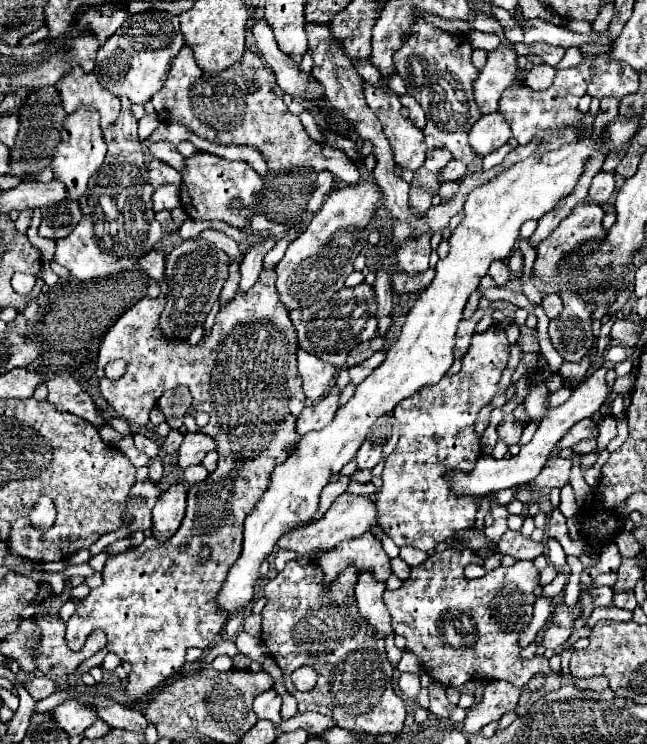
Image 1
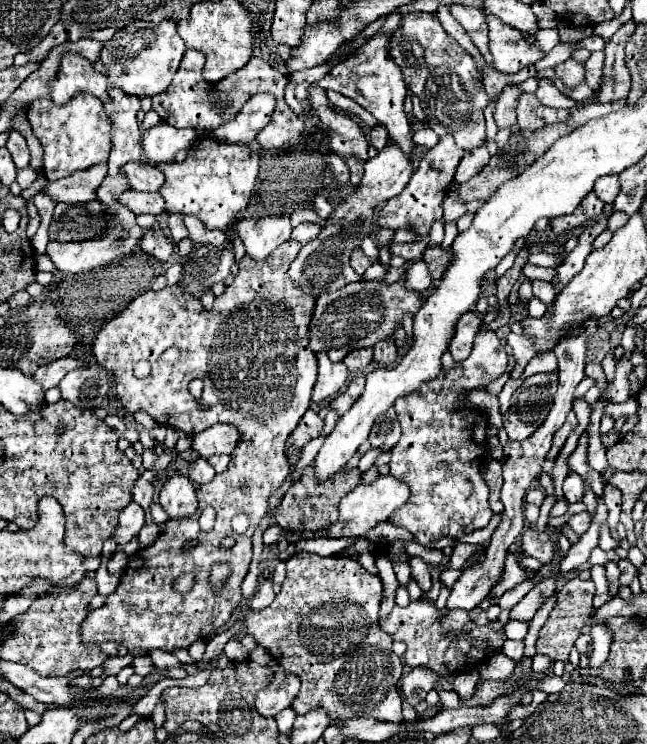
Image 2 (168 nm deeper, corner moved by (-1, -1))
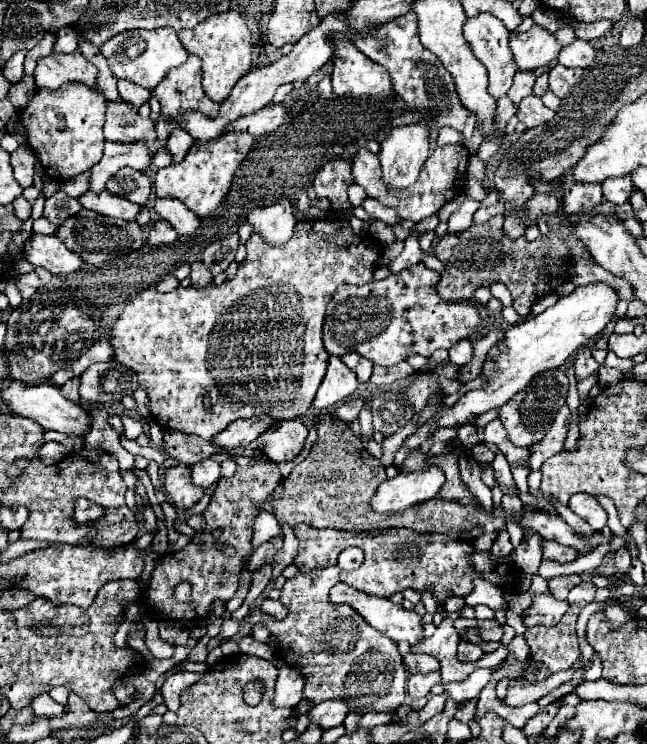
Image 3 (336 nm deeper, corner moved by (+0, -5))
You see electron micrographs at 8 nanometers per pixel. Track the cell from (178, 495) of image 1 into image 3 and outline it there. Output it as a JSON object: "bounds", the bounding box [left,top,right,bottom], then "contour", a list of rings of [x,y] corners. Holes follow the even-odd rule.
{"bounds":[163,464,205,508],"contour":[[[177,464],[177,466],[167,468],[163,488],[165,488],[165,494],[169,496],[171,504],[177,508],[195,506],[205,492],[191,482],[191,470],[185,464]]]}

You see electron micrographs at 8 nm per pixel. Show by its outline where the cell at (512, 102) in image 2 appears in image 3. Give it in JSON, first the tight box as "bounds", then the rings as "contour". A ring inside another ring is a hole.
{"bounds":[507,70,535,106],"contour":[[[517,70],[515,80],[513,80],[513,86],[511,86],[509,92],[507,92],[509,100],[511,100],[515,106],[519,106],[519,102],[533,92],[533,84],[535,84],[535,76],[533,76],[531,72]]]}

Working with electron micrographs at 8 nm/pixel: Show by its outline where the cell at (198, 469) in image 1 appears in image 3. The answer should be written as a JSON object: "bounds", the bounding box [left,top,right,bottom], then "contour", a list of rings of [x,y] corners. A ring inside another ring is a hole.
{"bounds":[189,460,221,488],"contour":[[[201,460],[201,462],[197,462],[197,464],[193,464],[193,466],[189,466],[191,468],[191,480],[193,480],[193,484],[195,486],[199,486],[199,488],[211,488],[213,484],[217,484],[217,480],[221,478],[221,472],[219,472],[219,462],[215,462],[215,460]]]}

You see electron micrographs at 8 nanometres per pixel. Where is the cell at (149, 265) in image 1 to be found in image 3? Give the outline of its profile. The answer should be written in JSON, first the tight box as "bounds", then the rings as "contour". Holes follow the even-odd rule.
{"bounds":[147,220,177,246],"contour":[[[157,220],[151,230],[149,230],[149,236],[147,236],[147,242],[151,246],[161,246],[161,244],[171,244],[177,240],[177,234],[173,230],[173,226],[165,220]]]}

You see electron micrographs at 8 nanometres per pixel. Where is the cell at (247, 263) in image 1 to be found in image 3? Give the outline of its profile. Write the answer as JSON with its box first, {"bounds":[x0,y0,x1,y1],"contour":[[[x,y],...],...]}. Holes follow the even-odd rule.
{"bounds":[247,198,295,246],"contour":[[[281,198],[267,208],[257,208],[247,216],[247,222],[253,226],[253,232],[261,234],[271,246],[283,246],[295,228],[295,216],[291,210],[289,198]]]}

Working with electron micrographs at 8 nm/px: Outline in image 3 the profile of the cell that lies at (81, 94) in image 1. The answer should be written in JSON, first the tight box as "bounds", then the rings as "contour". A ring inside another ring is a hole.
{"bounds":[35,50,97,88],"contour":[[[79,50],[71,54],[51,52],[41,58],[35,68],[35,84],[37,88],[59,88],[67,82],[83,82],[89,88],[97,84],[97,68],[83,58]]]}

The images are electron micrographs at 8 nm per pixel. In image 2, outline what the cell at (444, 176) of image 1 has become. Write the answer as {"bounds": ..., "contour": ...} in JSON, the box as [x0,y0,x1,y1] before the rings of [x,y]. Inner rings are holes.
{"bounds":[454,142,490,184],"contour":[[[484,142],[482,146],[478,146],[478,148],[474,148],[474,150],[470,150],[470,152],[464,154],[464,158],[462,158],[462,162],[460,162],[458,170],[456,170],[456,178],[454,180],[458,184],[468,182],[474,174],[478,174],[486,166],[488,160],[490,160],[490,154],[488,154],[486,142]]]}

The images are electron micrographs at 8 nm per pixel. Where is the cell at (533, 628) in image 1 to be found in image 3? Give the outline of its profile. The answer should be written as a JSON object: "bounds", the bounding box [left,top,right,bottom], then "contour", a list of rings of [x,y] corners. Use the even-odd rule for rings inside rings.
{"bounds":[445,660,507,703],"contour":[[[503,660],[503,662],[501,662],[499,666],[495,666],[495,668],[479,668],[479,670],[475,670],[467,680],[463,680],[463,682],[449,682],[445,685],[445,690],[457,703],[461,703],[463,700],[469,700],[469,698],[477,696],[477,694],[485,688],[485,684],[493,678],[493,674],[495,674],[499,668],[503,668],[505,664],[507,664],[507,662]]]}

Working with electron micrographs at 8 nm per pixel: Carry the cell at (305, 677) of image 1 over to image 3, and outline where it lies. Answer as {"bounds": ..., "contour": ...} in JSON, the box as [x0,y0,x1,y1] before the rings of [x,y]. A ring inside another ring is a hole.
{"bounds":[273,666,303,708],"contour":[[[281,666],[279,668],[279,676],[275,682],[275,696],[273,696],[273,708],[293,708],[301,702],[303,698],[303,676],[289,668],[289,666]]]}

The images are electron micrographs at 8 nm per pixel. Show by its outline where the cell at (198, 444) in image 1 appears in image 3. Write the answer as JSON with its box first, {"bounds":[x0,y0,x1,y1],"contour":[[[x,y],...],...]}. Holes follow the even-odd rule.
{"bounds":[213,418,269,450],"contour":[[[249,418],[249,420],[235,420],[223,432],[215,434],[213,446],[221,450],[233,450],[239,446],[249,446],[257,436],[261,436],[269,428],[269,418]]]}

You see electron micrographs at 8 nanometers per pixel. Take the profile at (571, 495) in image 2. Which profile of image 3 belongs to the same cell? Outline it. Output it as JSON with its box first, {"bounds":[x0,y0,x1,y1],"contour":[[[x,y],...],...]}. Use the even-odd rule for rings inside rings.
{"bounds":[569,494,607,532],"contour":[[[573,494],[573,498],[569,500],[569,508],[581,518],[585,518],[595,532],[599,532],[607,522],[607,512],[603,510],[603,506],[597,502],[595,496]]]}

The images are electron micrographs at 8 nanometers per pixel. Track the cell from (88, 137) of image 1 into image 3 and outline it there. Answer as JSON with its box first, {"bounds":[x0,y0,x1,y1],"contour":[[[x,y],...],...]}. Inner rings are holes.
{"bounds":[21,84,105,182],"contour":[[[65,84],[57,90],[37,90],[37,94],[21,110],[21,120],[27,132],[27,144],[41,160],[45,174],[57,182],[75,178],[101,160],[103,154],[103,124],[105,98],[85,84]]]}

